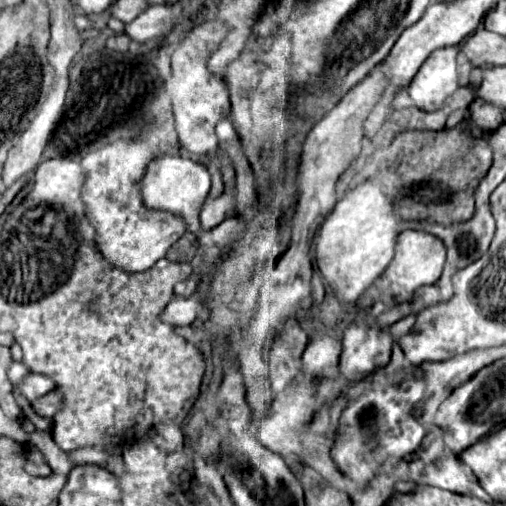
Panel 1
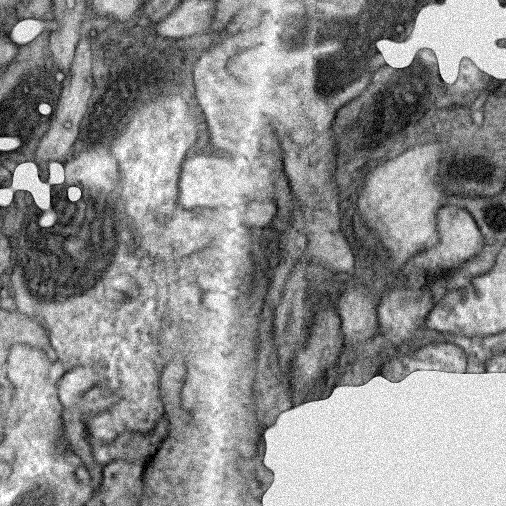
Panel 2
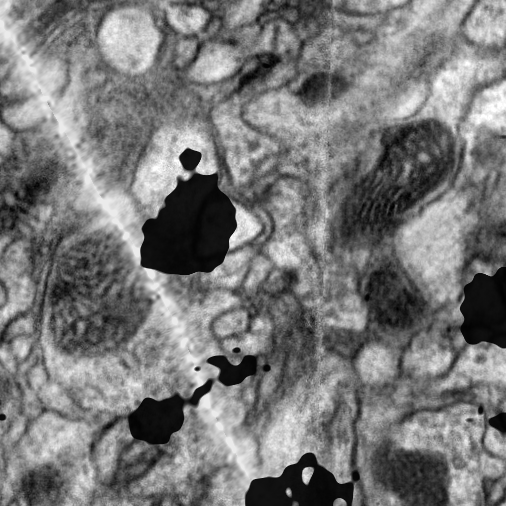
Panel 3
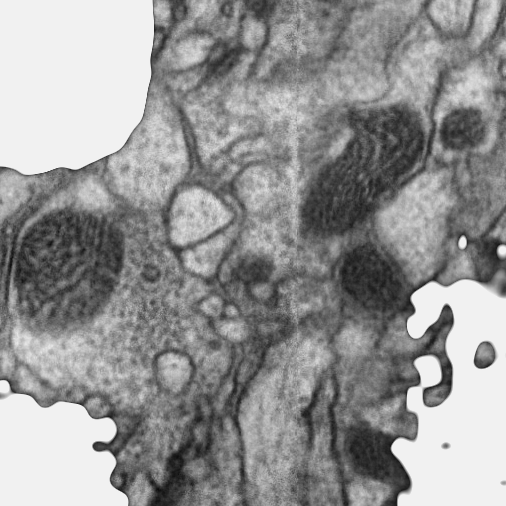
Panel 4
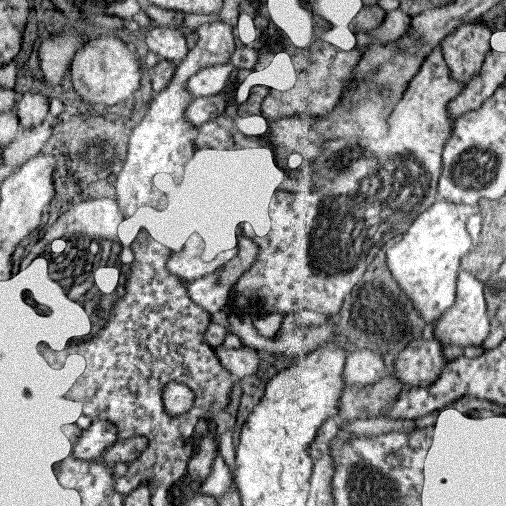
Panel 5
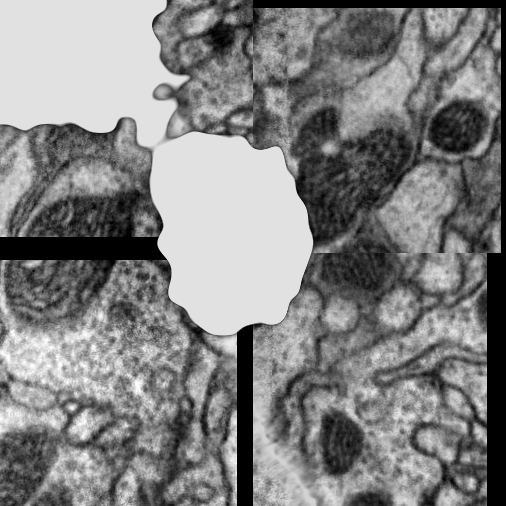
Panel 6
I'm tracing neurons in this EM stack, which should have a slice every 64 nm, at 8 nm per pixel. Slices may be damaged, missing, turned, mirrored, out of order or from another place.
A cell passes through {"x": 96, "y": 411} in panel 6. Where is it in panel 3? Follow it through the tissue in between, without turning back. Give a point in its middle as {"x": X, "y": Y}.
{"x": 121, "y": 433}

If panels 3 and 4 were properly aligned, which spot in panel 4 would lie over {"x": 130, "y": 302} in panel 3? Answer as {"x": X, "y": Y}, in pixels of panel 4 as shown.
{"x": 94, "y": 282}

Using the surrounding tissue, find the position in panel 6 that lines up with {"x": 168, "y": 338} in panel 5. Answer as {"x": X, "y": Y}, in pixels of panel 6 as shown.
{"x": 152, "y": 322}

